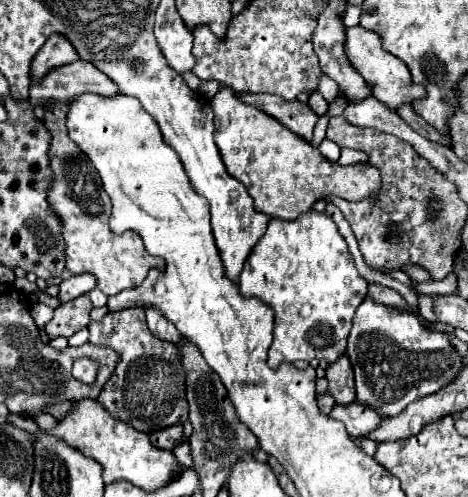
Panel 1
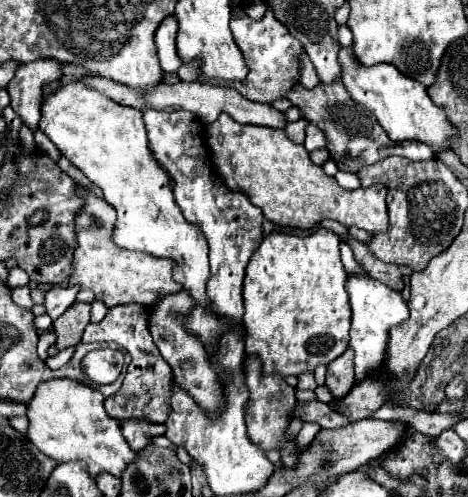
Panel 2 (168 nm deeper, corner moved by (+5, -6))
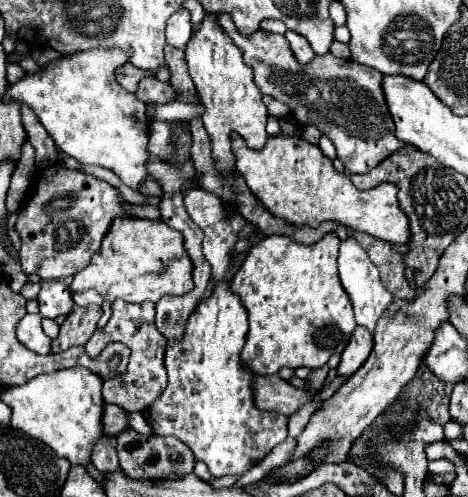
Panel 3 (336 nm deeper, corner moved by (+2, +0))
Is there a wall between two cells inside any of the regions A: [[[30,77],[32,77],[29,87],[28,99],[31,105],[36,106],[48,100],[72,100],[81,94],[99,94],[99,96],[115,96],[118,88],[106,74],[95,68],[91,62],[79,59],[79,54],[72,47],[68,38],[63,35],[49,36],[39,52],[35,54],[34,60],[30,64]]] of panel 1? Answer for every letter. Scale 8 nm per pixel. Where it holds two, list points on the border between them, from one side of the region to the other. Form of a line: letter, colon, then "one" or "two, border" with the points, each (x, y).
A: two, border (79, 59), (49, 68), (39, 78), (33, 78)

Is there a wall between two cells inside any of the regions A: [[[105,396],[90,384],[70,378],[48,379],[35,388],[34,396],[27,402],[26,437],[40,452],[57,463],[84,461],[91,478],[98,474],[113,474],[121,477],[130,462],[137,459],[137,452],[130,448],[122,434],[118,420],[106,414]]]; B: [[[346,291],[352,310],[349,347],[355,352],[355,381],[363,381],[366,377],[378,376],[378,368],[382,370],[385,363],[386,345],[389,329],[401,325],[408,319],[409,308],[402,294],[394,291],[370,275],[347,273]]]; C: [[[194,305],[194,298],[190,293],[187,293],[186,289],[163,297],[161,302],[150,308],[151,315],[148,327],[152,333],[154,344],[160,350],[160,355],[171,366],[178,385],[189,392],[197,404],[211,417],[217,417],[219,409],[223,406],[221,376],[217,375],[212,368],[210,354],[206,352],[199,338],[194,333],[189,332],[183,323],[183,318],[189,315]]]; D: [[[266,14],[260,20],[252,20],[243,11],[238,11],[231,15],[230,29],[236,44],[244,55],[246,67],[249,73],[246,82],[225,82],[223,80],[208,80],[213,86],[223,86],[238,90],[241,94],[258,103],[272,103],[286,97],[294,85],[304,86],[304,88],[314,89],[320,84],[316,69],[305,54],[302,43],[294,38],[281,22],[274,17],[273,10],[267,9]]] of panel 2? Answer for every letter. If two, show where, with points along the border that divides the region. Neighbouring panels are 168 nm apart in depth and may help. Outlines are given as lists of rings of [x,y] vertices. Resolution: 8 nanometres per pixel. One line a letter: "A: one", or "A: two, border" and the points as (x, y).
A: one
B: one
C: one
D: two, border (304, 52), (298, 57), (299, 82)

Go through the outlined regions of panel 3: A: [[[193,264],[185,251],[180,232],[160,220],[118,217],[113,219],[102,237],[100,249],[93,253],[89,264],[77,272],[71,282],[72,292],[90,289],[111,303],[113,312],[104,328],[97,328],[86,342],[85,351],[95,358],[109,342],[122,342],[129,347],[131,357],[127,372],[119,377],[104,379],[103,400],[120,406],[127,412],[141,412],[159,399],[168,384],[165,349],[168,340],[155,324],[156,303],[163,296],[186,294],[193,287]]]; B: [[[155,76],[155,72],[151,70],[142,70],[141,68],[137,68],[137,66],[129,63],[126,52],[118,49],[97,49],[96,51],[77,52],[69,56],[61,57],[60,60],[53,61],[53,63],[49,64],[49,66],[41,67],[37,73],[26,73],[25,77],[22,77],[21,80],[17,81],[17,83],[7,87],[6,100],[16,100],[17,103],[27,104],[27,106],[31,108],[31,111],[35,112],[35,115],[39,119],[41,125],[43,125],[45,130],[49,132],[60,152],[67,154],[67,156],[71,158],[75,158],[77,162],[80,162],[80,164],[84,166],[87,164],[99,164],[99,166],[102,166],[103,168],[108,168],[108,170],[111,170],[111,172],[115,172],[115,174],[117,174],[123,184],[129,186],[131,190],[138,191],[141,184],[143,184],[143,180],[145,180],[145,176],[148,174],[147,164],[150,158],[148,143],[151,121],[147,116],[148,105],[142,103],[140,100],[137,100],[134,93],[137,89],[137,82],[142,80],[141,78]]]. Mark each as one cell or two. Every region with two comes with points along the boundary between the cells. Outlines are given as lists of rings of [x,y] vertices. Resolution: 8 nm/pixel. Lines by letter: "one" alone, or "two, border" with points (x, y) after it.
A: two, border (112, 303), (117, 298), (130, 302), (149, 300), (155, 303)
B: two, border (127, 62), (124, 62), (115, 70), (114, 78), (133, 93)

